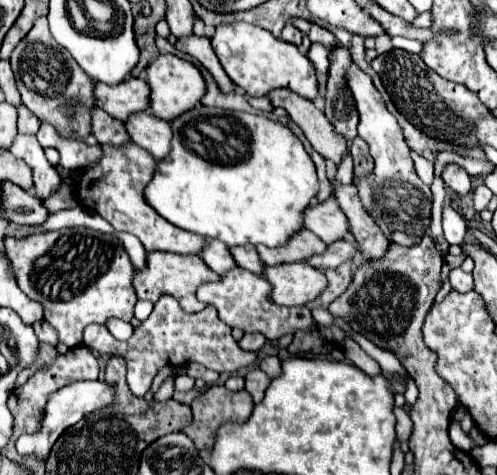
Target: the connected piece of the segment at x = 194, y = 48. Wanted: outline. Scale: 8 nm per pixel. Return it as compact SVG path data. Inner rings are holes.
M189 36L189 38L179 38L177 44L175 44L177 50L193 56L195 60L201 62L203 68L207 68L207 72L213 76L213 80L217 82L219 90L223 94L229 94L235 90L235 84L231 84L231 80L227 80L227 74L225 70L221 68L213 48L211 48L211 42L209 38L197 38L197 36Z

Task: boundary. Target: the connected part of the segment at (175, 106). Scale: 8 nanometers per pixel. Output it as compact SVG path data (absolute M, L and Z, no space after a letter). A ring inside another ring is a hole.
M159 54L147 68L145 68L145 80L151 88L149 94L149 108L153 116L171 122L173 116L179 116L187 112L187 108L193 108L201 96L205 94L205 82L197 66L191 62L185 62L173 54Z

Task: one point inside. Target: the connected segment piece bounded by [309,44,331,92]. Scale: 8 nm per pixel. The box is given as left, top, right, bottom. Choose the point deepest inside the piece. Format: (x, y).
(319, 55)

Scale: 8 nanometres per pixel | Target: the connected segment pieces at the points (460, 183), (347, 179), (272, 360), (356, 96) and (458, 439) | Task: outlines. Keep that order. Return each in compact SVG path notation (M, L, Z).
M447 164L443 172L443 182L457 196L467 196L471 192L471 176L459 164Z
M348 150L343 157L334 177L334 183L352 183L353 158Z
M275 356L263 358L263 360L259 362L259 368L261 368L263 372L267 372L271 378L275 378L275 376L281 374L281 362L279 362L279 358L275 358Z
M355 62L347 68L347 88L351 90L355 108L359 112L359 136L369 144L371 156L375 160L373 184L371 184L375 198L375 212L387 224L391 224L393 230L403 230L415 236L423 236L431 216L431 190L415 174L415 166L409 156L409 146L403 138L403 132L395 116L385 108L385 102L377 92L377 88L373 86L371 78Z
M453 420L453 422L449 424L449 436L451 436L451 442L453 442L457 448L465 450L465 452L469 452L469 450L475 448L475 444L473 444L473 442L469 440L469 436L461 430L461 424L459 424L457 420Z

